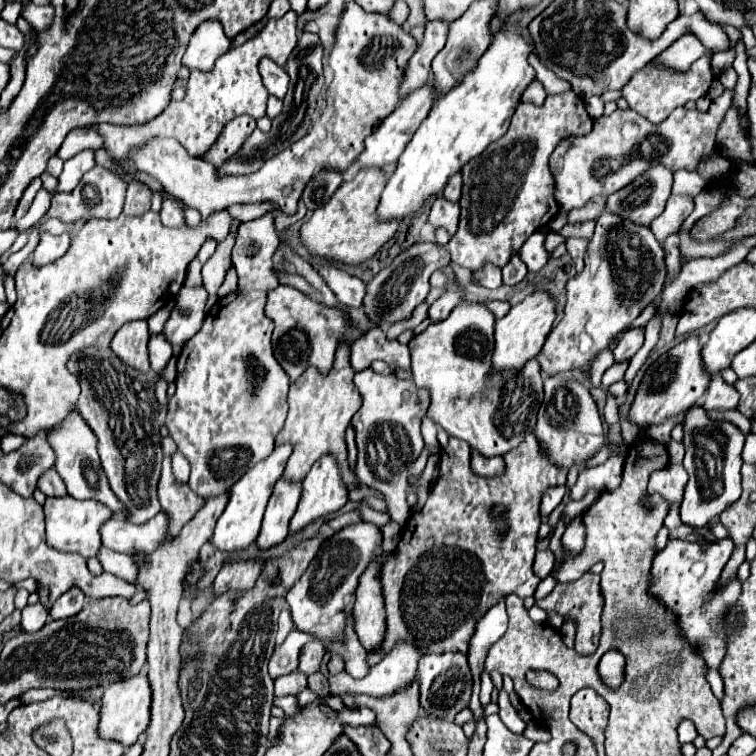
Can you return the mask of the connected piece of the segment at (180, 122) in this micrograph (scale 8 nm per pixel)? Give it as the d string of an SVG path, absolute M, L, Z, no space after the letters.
M290 8L282 18L268 20L266 26L250 40L246 40L242 46L232 48L224 56L220 56L210 72L192 70L188 78L188 92L180 102L172 102L158 118L150 120L142 126L114 126L114 124L102 124L100 126L88 126L104 140L104 150L116 158L130 162L130 152L138 146L144 146L150 138L176 138L190 156L200 156L214 142L218 140L222 128L234 120L240 114L248 114L254 120L266 116L266 100L268 90L262 82L262 76L258 72L258 62L262 56L270 56L276 64L284 66L290 52L296 46L296 12Z

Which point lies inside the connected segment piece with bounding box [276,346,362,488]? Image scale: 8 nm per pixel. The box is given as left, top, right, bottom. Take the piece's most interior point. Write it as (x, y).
(321, 407)

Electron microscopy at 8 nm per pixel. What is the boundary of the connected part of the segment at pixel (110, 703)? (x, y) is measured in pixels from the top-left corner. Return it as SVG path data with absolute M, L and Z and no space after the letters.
M138 674L128 680L120 680L110 684L104 690L104 696L100 700L100 722L98 722L98 736L102 740L116 740L124 748L130 748L136 744L140 734L150 724L150 698L152 690L148 684L148 678L144 674Z

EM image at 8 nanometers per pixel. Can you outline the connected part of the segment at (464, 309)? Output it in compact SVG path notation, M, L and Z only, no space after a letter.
M462 302L458 304L450 316L442 322L432 322L424 332L416 334L408 342L412 354L412 374L418 388L430 392L430 408L426 416L438 422L450 436L468 442L482 456L498 456L518 448L524 442L524 436L530 434L536 426L536 412L540 400L544 398L540 364L532 358L514 378L506 374L492 376L490 382L482 382L482 376L490 370L490 356L494 350L494 314L484 304Z

